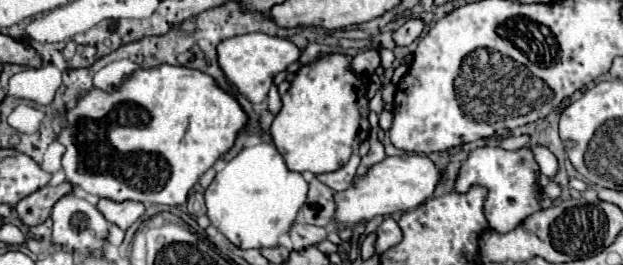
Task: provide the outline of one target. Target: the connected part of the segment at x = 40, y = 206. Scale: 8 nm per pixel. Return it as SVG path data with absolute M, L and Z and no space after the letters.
M64 182L60 186L44 186L36 190L34 194L22 198L16 204L16 216L26 224L26 226L38 226L46 218L50 218L52 206L66 194L72 194L72 184Z

